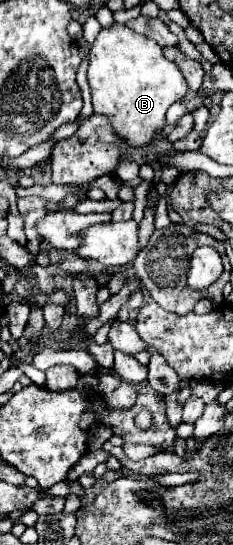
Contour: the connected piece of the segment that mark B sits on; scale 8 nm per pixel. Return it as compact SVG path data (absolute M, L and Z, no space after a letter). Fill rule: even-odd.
M112 23L112 27L102 27L102 31L98 33L96 41L92 43L90 49L90 65L88 65L88 83L92 89L92 105L94 105L94 113L100 115L110 115L112 117L112 127L116 129L118 135L122 135L128 145L132 147L140 147L152 141L152 133L160 127L164 127L164 115L168 111L168 107L174 101L184 99L188 85L184 81L184 75L180 73L178 65L174 61L168 61L160 49L160 45L156 45L156 41L152 41L150 37L142 37L138 33L134 33L132 29L128 29L122 23Z

